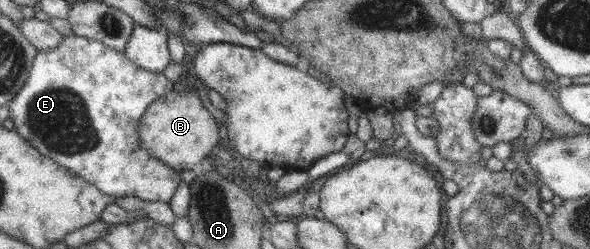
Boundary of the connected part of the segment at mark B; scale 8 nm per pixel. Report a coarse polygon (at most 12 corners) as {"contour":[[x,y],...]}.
{"contour":[[193,91],[156,98],[140,149],[176,171],[217,151],[218,126]]}

